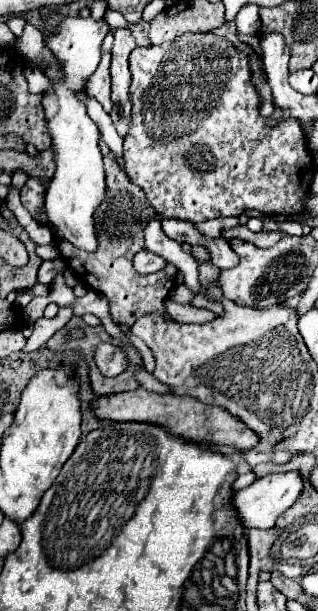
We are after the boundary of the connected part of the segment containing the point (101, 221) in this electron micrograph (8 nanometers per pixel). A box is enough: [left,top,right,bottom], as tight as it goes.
[56,152,178,328]

